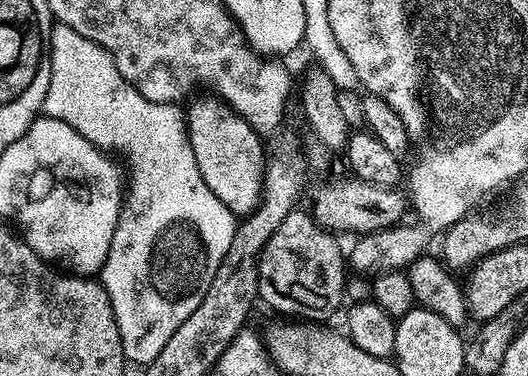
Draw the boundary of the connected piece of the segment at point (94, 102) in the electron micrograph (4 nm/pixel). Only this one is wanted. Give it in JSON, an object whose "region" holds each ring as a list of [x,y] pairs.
{"region":[[[62,24],[52,25],[51,28],[51,79],[49,92],[45,92],[42,113],[69,124],[69,128],[85,136],[85,140],[100,150],[112,155],[120,154],[127,161],[123,209],[119,211],[113,244],[109,244],[109,256],[101,271],[101,281],[109,292],[117,328],[125,332],[123,348],[135,350],[135,338],[131,338],[131,334],[137,332],[137,328],[133,330],[131,324],[139,322],[153,326],[153,322],[161,316],[169,320],[167,324],[171,324],[183,316],[185,320],[193,316],[189,310],[201,304],[201,292],[195,294],[191,290],[199,290],[199,286],[203,290],[213,284],[213,276],[217,276],[217,268],[221,260],[225,260],[229,244],[233,244],[236,215],[225,208],[213,192],[209,192],[209,184],[205,184],[201,168],[197,168],[197,156],[193,156],[184,107],[173,102],[154,102],[141,96],[141,92],[137,92],[137,88],[133,88],[133,84],[117,72],[117,64],[105,48]]]}

